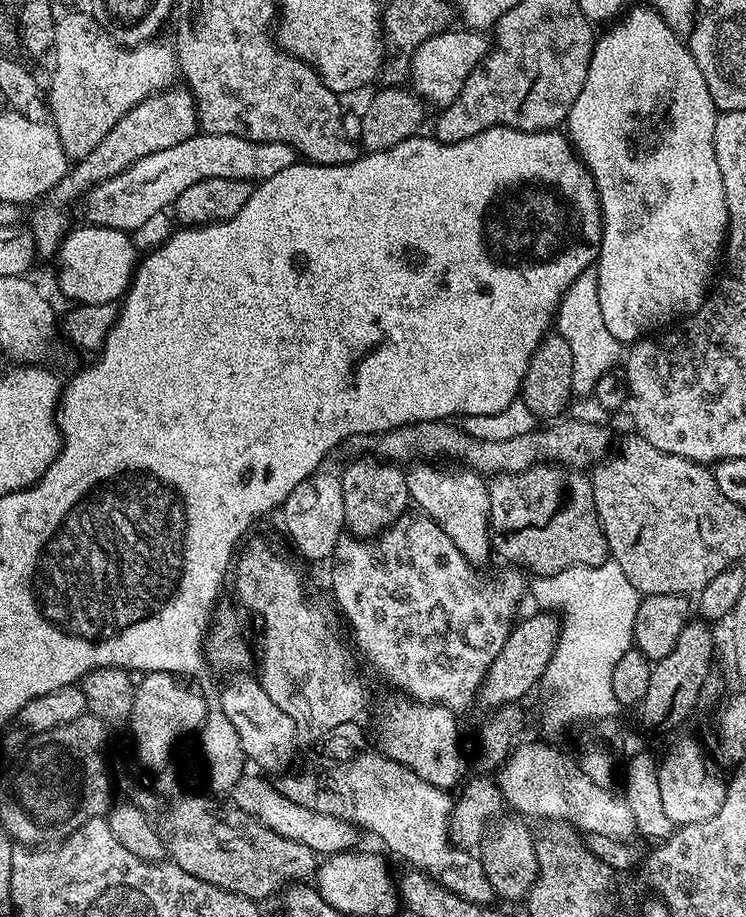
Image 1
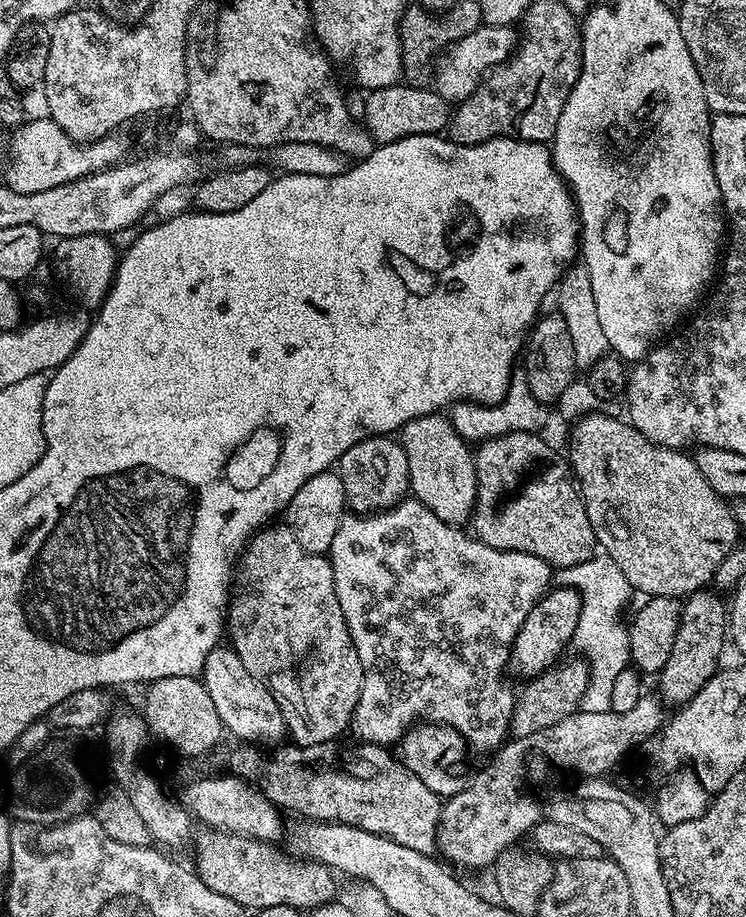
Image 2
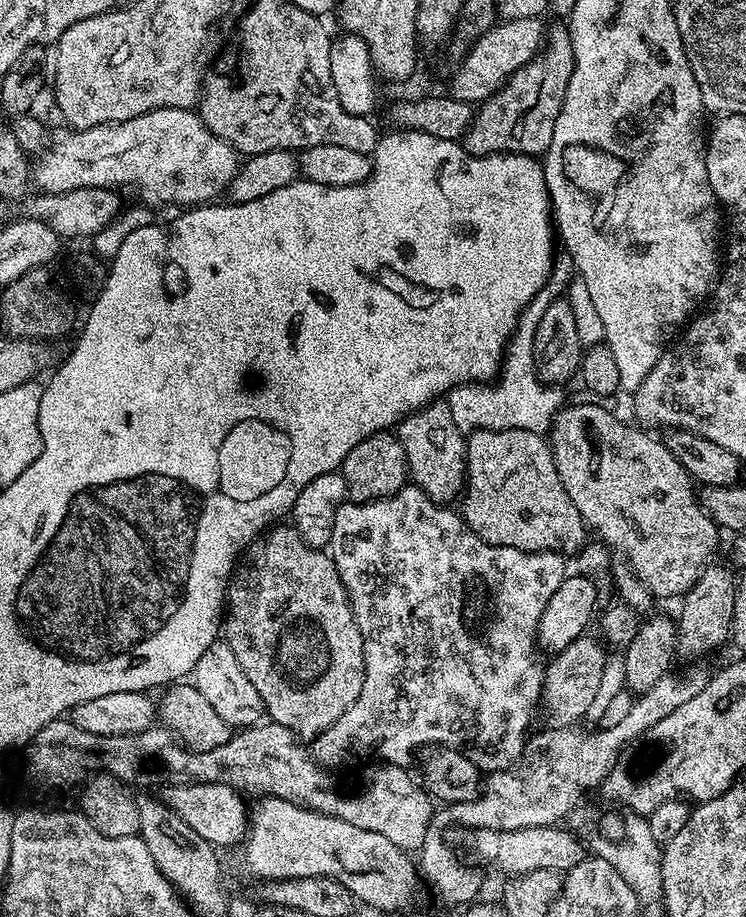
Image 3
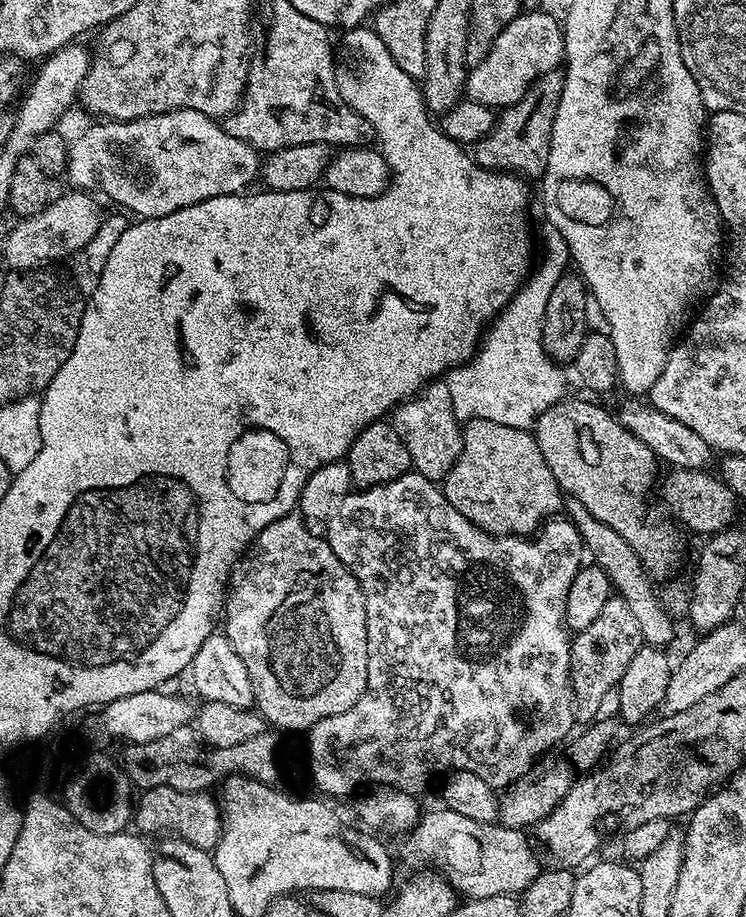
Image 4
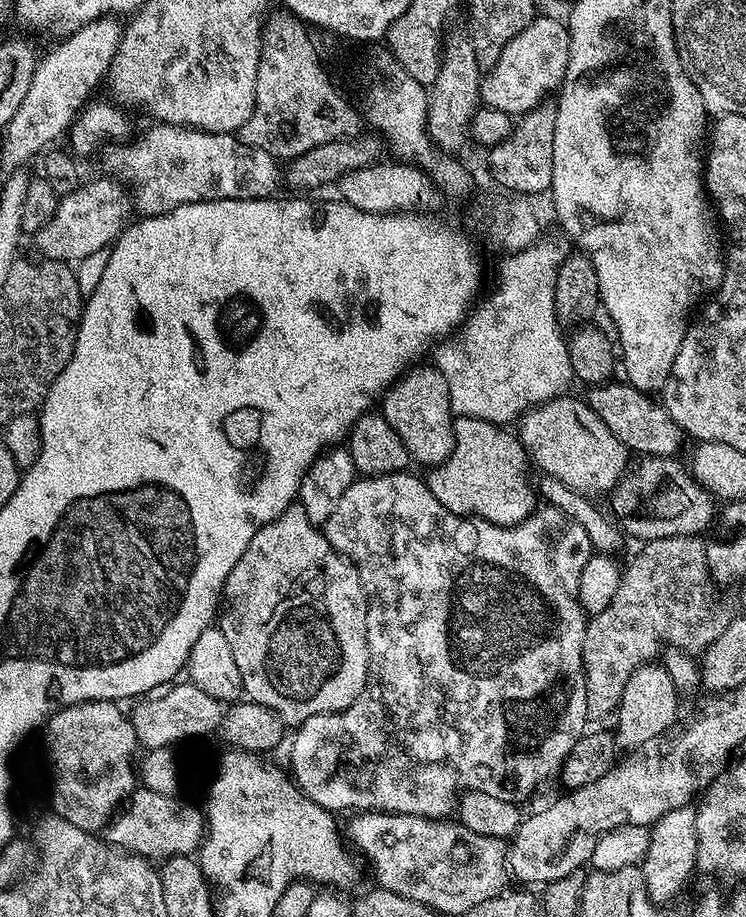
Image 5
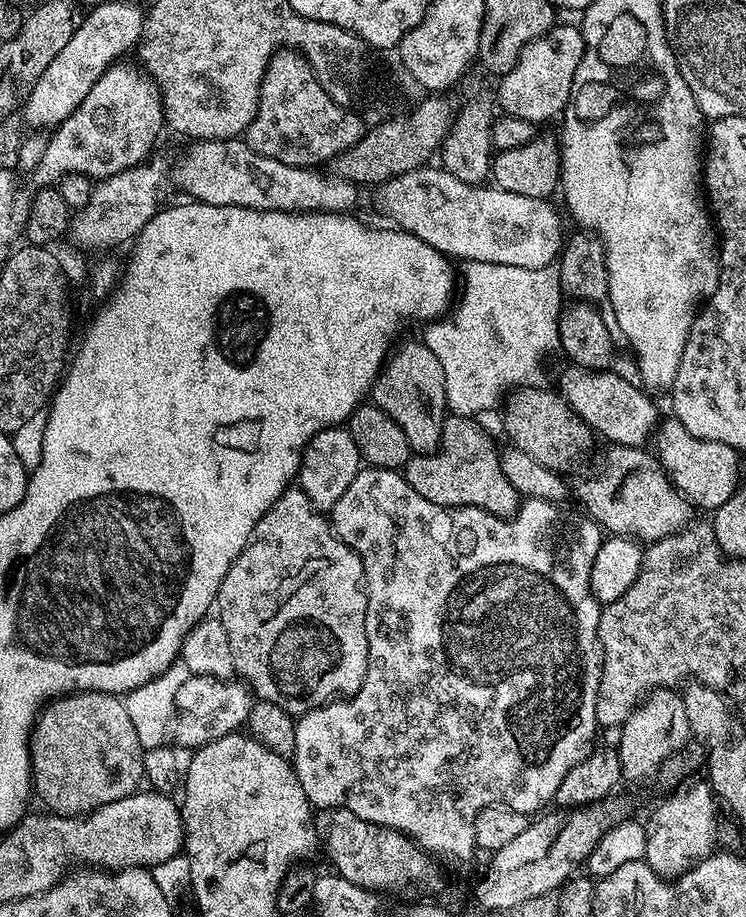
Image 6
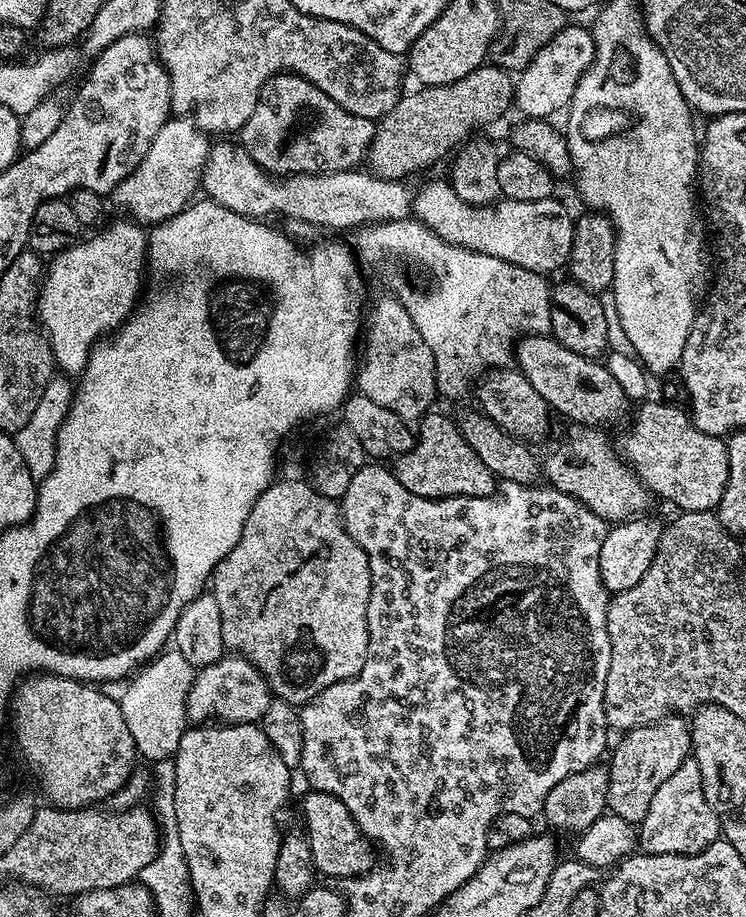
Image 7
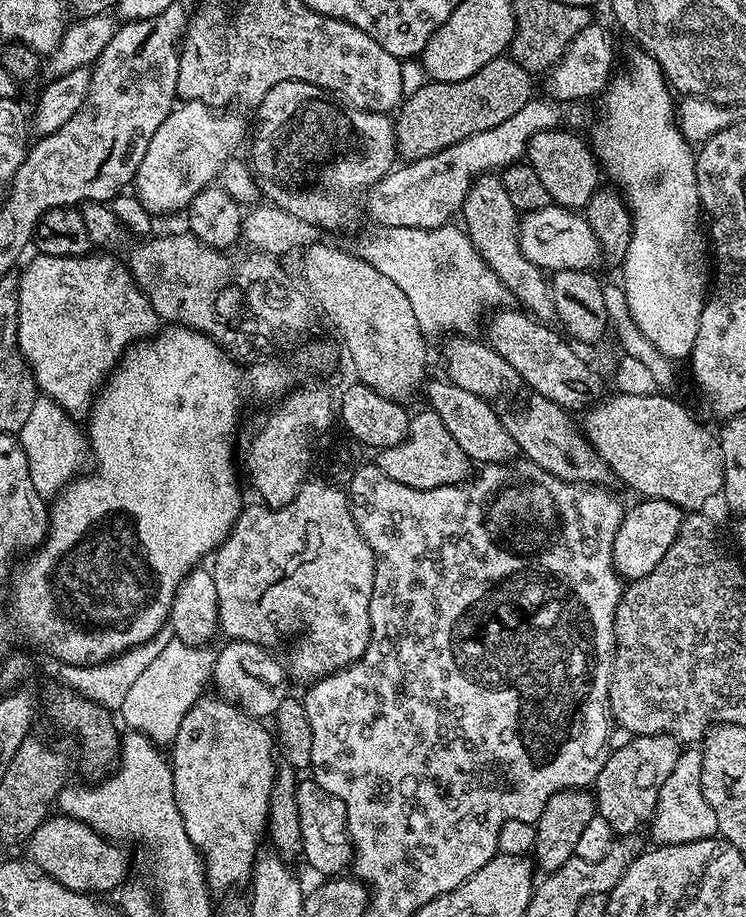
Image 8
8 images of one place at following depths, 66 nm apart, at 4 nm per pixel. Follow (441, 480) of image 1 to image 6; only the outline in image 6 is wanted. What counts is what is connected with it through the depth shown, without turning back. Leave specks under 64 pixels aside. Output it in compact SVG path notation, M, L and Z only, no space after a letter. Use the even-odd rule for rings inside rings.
M419 339L408 340L398 348L389 355L372 384L371 403L402 426L402 434L406 434L406 442L410 442L413 453L434 452L440 447L444 417L449 411L441 363Z

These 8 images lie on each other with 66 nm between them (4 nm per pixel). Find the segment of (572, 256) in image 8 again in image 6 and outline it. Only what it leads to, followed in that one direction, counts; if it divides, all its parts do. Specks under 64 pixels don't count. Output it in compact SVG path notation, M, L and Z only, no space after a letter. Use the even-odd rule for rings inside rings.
M432 167L415 168L398 174L375 189L376 208L388 219L385 221L422 238L422 242L434 246L449 258L457 261L460 259L460 262L481 261L520 267L546 267L559 257L563 249L564 233L562 234L562 222L551 201L513 194L495 186L463 183L444 167Z

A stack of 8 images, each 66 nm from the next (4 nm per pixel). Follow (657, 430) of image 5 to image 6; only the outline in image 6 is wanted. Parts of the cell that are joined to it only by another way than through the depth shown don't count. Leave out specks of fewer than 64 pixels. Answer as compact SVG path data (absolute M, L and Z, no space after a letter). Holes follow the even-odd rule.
M568 366L560 376L558 391L574 414L581 416L597 437L605 436L608 444L639 448L647 445L647 440L649 443L658 427L658 415L651 400L653 397L641 385L626 382L611 370Z

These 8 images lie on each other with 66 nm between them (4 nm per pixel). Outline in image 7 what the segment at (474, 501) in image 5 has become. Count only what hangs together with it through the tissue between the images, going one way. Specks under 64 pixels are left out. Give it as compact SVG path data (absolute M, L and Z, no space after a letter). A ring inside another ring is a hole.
M439 410L429 412L420 421L416 445L406 454L395 457L394 471L398 482L402 482L410 494L431 500L441 500L447 496L491 496L498 488L496 476L467 444L459 423L443 416Z

